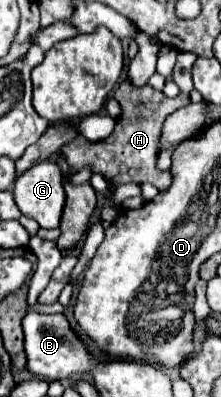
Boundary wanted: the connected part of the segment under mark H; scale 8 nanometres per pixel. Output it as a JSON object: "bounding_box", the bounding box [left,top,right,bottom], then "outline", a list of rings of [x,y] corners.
{"bounding_box":[60,81,190,199],"outline":[[[130,81],[120,83],[120,87],[114,91],[114,99],[122,105],[122,115],[118,117],[118,125],[114,133],[98,143],[88,143],[82,137],[74,137],[68,141],[60,153],[68,157],[68,165],[76,171],[82,167],[90,167],[92,173],[100,173],[108,181],[108,193],[106,199],[112,199],[112,193],[122,183],[152,183],[159,191],[167,190],[171,183],[169,171],[160,171],[156,167],[158,153],[160,153],[160,135],[164,119],[174,113],[176,109],[190,103],[188,93],[180,93],[178,97],[170,99],[162,91],[154,91],[150,85],[144,85],[140,89],[132,87]]]}

